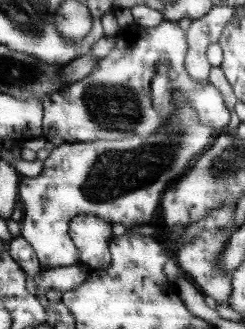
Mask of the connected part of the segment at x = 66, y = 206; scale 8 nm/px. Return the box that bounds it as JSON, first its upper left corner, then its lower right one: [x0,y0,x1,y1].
[18,92,218,267]

